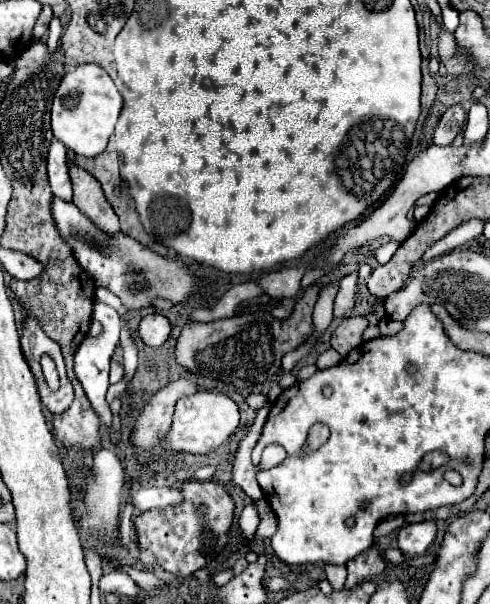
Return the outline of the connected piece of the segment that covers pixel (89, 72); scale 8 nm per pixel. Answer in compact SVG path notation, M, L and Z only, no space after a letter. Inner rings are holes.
M81 65L69 71L55 97L51 109L51 129L53 135L71 151L83 157L97 157L105 151L109 137L113 135L113 127L123 107L123 97L117 91L113 79L105 73L105 69L97 65Z

